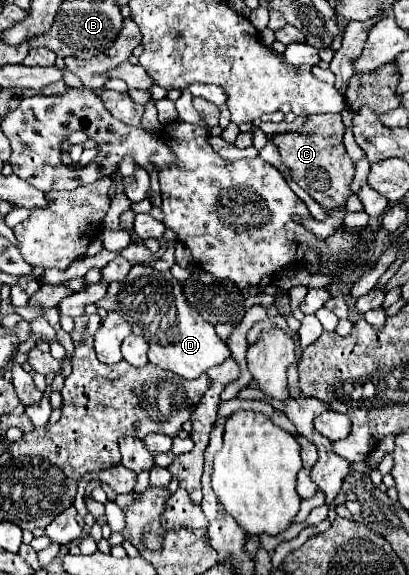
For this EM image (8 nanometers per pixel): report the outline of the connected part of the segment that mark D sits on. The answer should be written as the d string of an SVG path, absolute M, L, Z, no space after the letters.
M133 265L131 273L123 281L111 283L107 295L95 305L125 315L131 331L145 337L145 341L149 343L147 357L151 363L169 369L179 377L197 379L209 367L223 363L231 355L231 351L215 333L213 325L209 325L201 315L197 315L197 311L193 311L193 305L189 305L181 287L183 283L177 281L171 271L159 273L151 265Z

